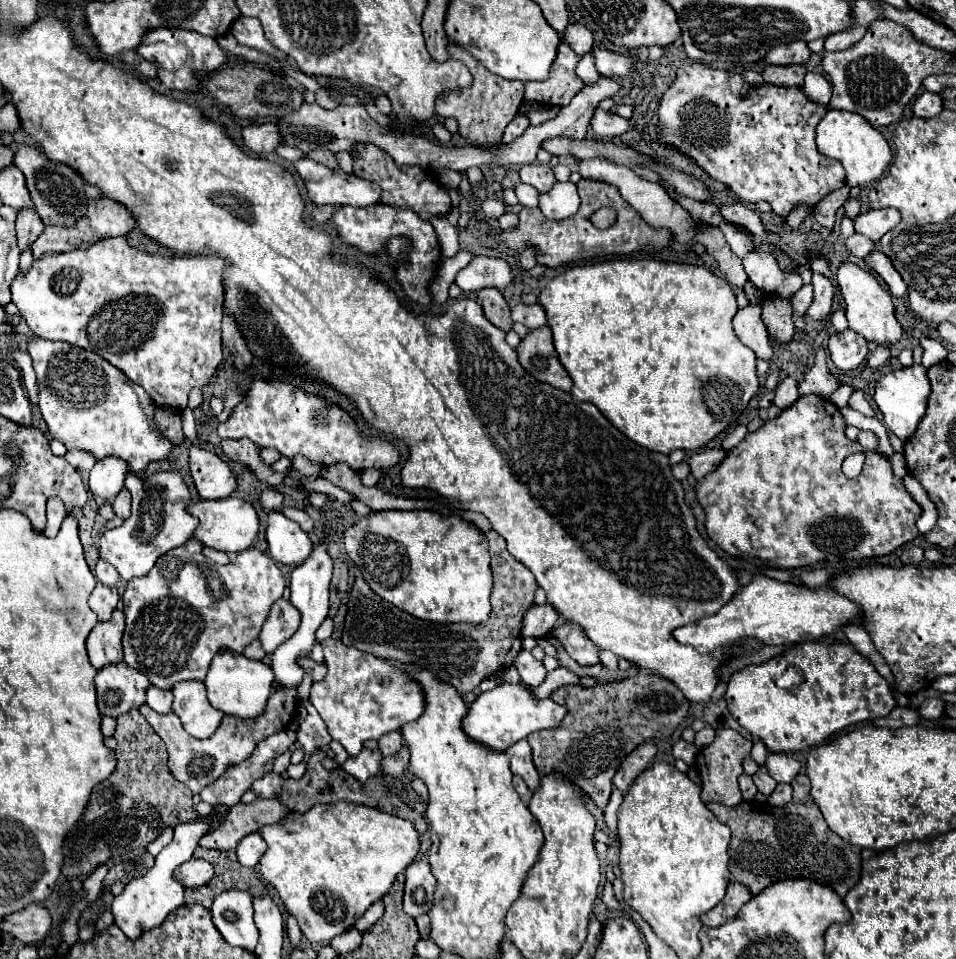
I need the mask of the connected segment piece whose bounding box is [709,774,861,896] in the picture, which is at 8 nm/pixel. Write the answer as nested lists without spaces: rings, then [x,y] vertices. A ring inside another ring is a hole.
[[[799,774],[797,778],[793,778],[791,786],[793,786],[793,800],[781,808],[761,804],[761,802],[741,802],[735,808],[727,808],[721,804],[709,804],[709,810],[715,814],[715,818],[731,830],[731,842],[729,842],[729,850],[727,850],[731,882],[747,886],[749,892],[753,896],[757,896],[763,888],[767,888],[769,884],[773,884],[777,880],[807,878],[807,880],[815,880],[819,884],[833,888],[839,896],[845,896],[849,892],[849,888],[853,888],[855,882],[859,880],[861,848],[851,846],[845,840],[839,840],[839,836],[835,836],[827,828],[817,804],[811,800],[811,794],[809,794],[811,786],[809,786],[809,780],[805,774]]]

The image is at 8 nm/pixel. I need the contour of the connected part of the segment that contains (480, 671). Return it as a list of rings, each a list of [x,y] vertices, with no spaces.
[[[489,530],[485,532],[487,538],[487,552],[491,556],[491,570],[493,570],[493,594],[491,594],[491,604],[493,604],[493,612],[489,616],[487,622],[483,624],[469,624],[469,622],[455,622],[455,624],[433,624],[433,622],[425,622],[419,620],[399,608],[395,608],[393,604],[387,604],[383,598],[379,598],[369,584],[363,578],[357,578],[353,588],[351,588],[351,598],[349,598],[349,610],[345,616],[345,628],[343,628],[343,644],[347,646],[355,646],[361,652],[379,656],[379,658],[391,658],[391,660],[399,660],[403,664],[417,664],[421,668],[427,668],[431,672],[435,672],[443,682],[455,686],[461,694],[473,692],[479,682],[499,670],[505,670],[513,664],[515,656],[521,652],[521,622],[525,612],[535,604],[533,596],[537,590],[537,582],[533,578],[533,574],[519,564],[505,548],[505,540],[501,536],[497,536],[497,532]]]

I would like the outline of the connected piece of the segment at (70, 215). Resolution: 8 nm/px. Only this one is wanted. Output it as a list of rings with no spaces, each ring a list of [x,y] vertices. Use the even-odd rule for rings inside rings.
[[[19,146],[15,154],[15,166],[25,174],[27,188],[31,192],[31,198],[35,202],[35,210],[41,216],[43,224],[53,226],[75,226],[77,220],[81,220],[87,212],[87,194],[85,194],[85,180],[75,172],[75,168],[49,160],[43,152],[39,152],[35,146]]]

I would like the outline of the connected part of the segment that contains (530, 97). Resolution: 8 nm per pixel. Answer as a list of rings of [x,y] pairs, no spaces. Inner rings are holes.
[[[559,44],[557,56],[549,70],[549,78],[543,82],[527,82],[523,100],[551,106],[569,104],[575,92],[583,88],[583,82],[575,74],[577,62],[579,58],[573,54],[573,50],[567,44]]]

